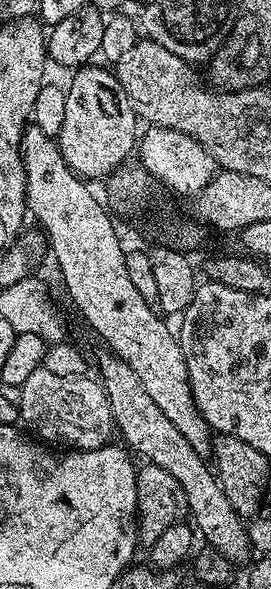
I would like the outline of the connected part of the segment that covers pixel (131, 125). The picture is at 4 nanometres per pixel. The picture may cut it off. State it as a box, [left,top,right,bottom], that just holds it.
[56,65,139,181]

